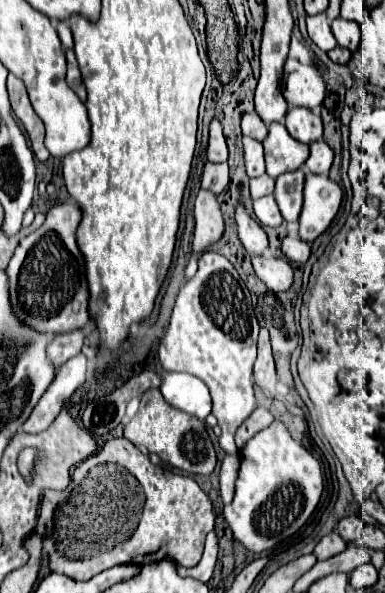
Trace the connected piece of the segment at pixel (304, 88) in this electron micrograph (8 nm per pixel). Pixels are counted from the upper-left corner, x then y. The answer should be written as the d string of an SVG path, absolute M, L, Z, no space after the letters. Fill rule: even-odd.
M297 59L285 63L283 73L283 97L289 107L307 107L315 109L325 99L325 81L311 65L303 65Z

